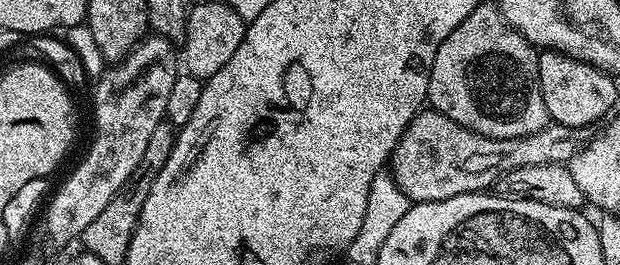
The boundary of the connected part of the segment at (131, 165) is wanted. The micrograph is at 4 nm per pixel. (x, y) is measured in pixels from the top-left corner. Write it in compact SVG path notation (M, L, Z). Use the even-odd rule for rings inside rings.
M158 35L136 41L122 61L112 64L95 85L95 138L83 162L67 177L59 190L50 194L47 211L47 245L63 249L71 240L82 238L85 227L105 211L117 191L137 171L153 131L164 124L169 91L181 73L181 61L172 42Z

